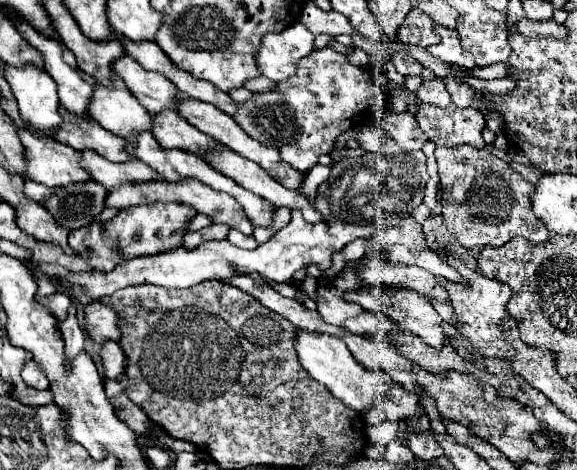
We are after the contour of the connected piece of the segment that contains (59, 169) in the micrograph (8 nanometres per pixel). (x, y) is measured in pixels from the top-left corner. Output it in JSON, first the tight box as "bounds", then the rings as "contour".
{"bounds":[18,129,92,187],"contour":[[[18,129],[18,135],[26,149],[28,179],[46,187],[92,181],[90,173],[80,163],[80,153],[68,149],[68,145],[58,141],[36,141],[36,137],[28,137],[24,129]]]}

